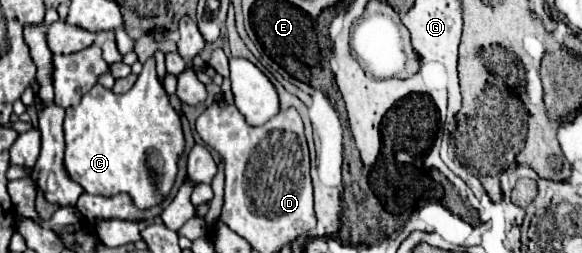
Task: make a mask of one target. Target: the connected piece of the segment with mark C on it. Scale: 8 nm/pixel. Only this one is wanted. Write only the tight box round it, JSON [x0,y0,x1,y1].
[64,59,184,209]

